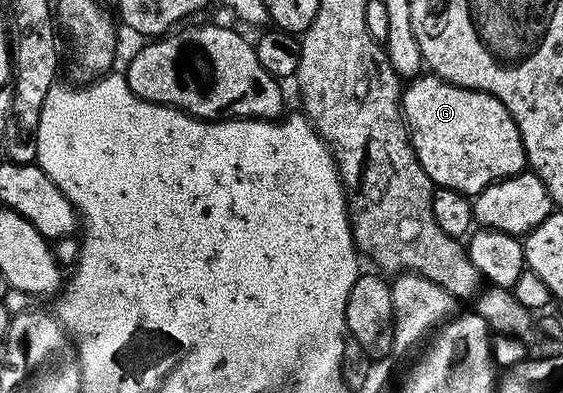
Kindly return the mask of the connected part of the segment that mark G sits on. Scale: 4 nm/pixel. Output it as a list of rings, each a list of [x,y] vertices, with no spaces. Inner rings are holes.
[[[420,74],[408,84],[411,85],[408,88],[406,85],[401,92],[403,119],[415,157],[421,162],[425,174],[429,174],[432,185],[452,188],[473,198],[489,185],[516,176],[527,168],[527,155],[523,149],[521,134],[517,130],[517,122],[513,122],[507,107],[495,96],[472,88],[459,88],[434,74]]]

